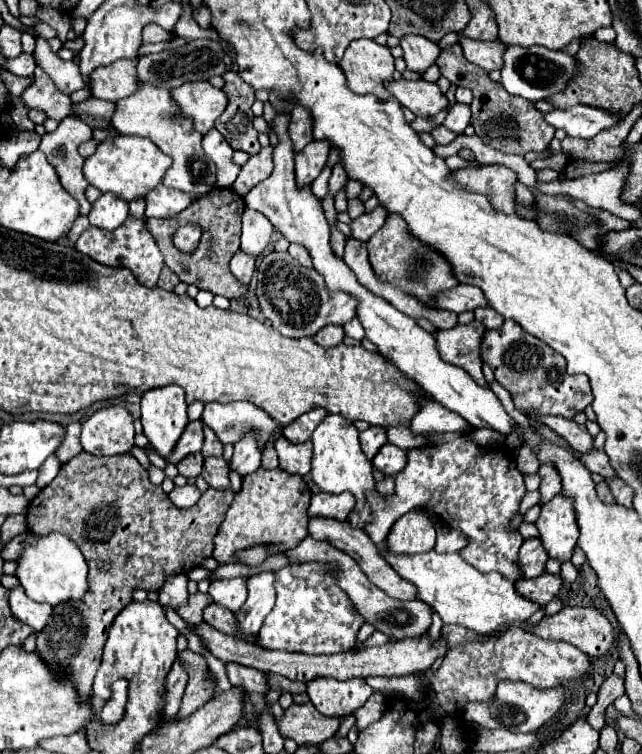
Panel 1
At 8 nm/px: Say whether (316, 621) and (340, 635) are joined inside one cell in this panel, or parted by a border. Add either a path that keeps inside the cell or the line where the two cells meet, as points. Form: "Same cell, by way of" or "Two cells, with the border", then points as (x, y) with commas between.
Same cell, by way of (327, 629)

